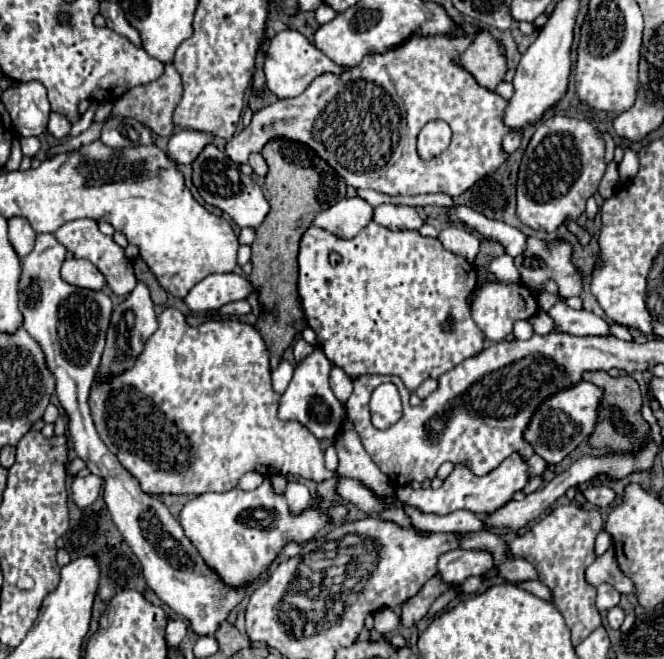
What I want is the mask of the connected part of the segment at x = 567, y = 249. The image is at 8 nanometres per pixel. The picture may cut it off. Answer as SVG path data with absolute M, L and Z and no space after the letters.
M529 236L527 238L527 248L515 256L515 266L521 274L521 280L527 288L531 290L545 290L545 282L547 280L555 280L559 286L559 294L561 296L579 296L581 294L581 276L577 272L577 268L571 262L571 252L573 252L573 244L565 238L555 238L553 242L545 242L537 236Z

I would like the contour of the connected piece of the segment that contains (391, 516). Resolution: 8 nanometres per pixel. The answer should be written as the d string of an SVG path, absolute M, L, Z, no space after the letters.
M399 508L385 510L385 512L381 514L381 518L383 518L383 520L393 520L393 522L397 522L399 526L411 526L411 520L409 520L409 518L405 516L405 512L399 510Z

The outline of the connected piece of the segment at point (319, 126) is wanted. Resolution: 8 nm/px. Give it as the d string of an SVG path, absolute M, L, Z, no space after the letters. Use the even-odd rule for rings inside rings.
M461 22L455 36L413 34L401 46L383 54L367 54L355 68L347 68L341 74L321 74L299 96L277 100L255 112L251 124L227 142L225 154L245 164L249 154L261 152L273 138L285 138L305 142L353 188L373 188L389 196L445 192L455 198L485 178L485 174L493 174L509 158L501 146L503 136L509 132L503 122L509 102L479 86L455 62L477 32L475 24ZM437 118L445 120L453 130L449 148L437 158L423 162L421 168L401 168L401 164L413 166L419 162L415 150L417 134L423 124Z

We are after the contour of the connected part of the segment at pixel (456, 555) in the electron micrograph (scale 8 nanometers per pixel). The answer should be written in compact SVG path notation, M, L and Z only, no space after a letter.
M451 550L439 558L437 570L447 584L459 584L469 576L481 576L493 566L493 554L489 550Z

